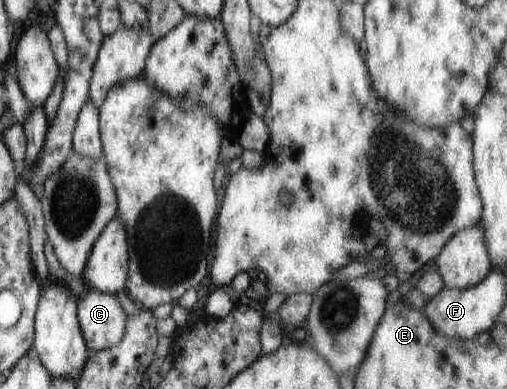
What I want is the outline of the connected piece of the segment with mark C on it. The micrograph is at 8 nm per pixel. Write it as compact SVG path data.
M86 288L77 299L77 318L89 353L95 353L122 339L127 315L115 294Z

